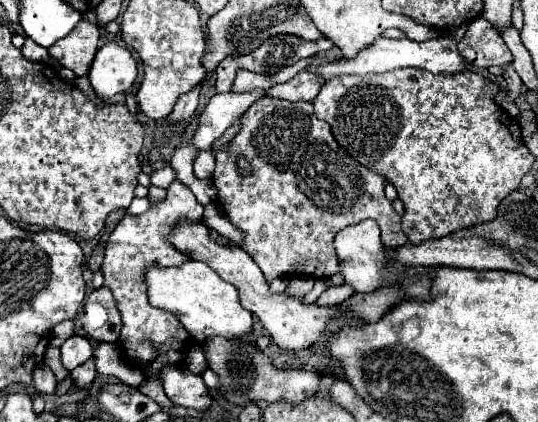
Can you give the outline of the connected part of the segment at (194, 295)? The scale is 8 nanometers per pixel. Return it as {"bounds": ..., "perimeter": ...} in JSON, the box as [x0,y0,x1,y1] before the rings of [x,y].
{"bounds":[144,261,252,343],"perimeter":[[[184,261],[180,265],[162,267],[158,263],[148,263],[144,267],[144,283],[148,289],[148,303],[152,307],[170,311],[192,339],[198,343],[210,335],[222,337],[244,337],[252,331],[252,315],[238,301],[238,291],[230,283],[226,283],[214,269],[210,269],[202,261]]]}

